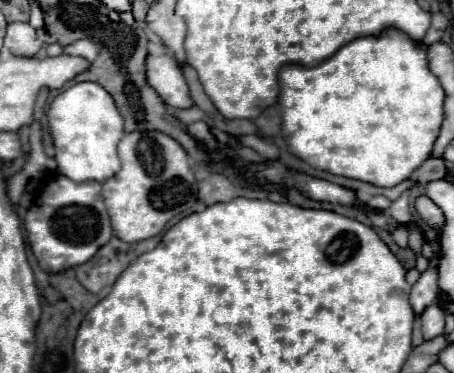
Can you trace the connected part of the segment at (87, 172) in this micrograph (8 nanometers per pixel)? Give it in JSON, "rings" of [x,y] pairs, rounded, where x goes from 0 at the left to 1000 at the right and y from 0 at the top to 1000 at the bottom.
{"rings":[[[176,217],[128,249],[106,292],[110,367],[119,383],[119,426],[128,464],[159,485],[233,485],[264,458],[256,389],[273,362],[273,319],[247,255],[207,217]]]}

